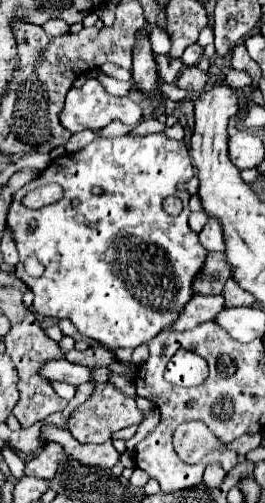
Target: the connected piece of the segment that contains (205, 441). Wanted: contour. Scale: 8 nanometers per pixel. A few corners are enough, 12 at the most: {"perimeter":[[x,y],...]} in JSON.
{"perimeter":[[203,422],[175,430],[173,446],[183,462],[197,464],[223,444]]}

